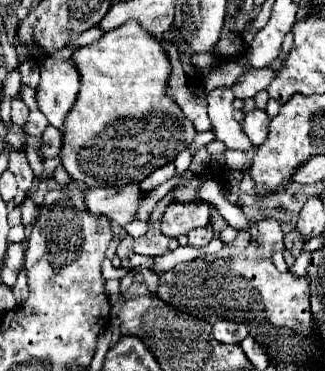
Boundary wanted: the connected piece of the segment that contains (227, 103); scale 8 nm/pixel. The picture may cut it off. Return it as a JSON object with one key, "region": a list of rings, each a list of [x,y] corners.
{"region":[[[215,88],[207,94],[209,118],[215,128],[215,138],[219,138],[227,148],[249,152],[253,144],[247,134],[243,134],[241,124],[233,118],[233,92],[231,88]]]}

